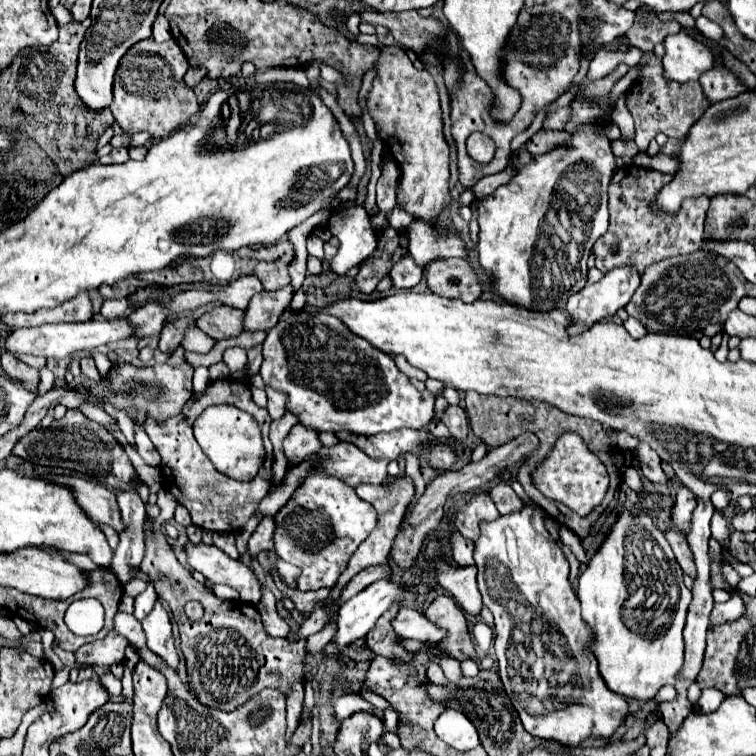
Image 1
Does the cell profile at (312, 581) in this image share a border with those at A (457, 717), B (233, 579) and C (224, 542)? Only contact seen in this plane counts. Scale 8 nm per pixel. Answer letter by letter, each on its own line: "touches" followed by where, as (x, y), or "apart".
A: apart
B: apart
C: apart

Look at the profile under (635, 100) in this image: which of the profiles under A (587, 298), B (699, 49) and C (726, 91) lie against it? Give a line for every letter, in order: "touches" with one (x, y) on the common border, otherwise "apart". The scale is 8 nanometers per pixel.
A: apart
B: touches (672, 79)
C: touches (702, 92)

